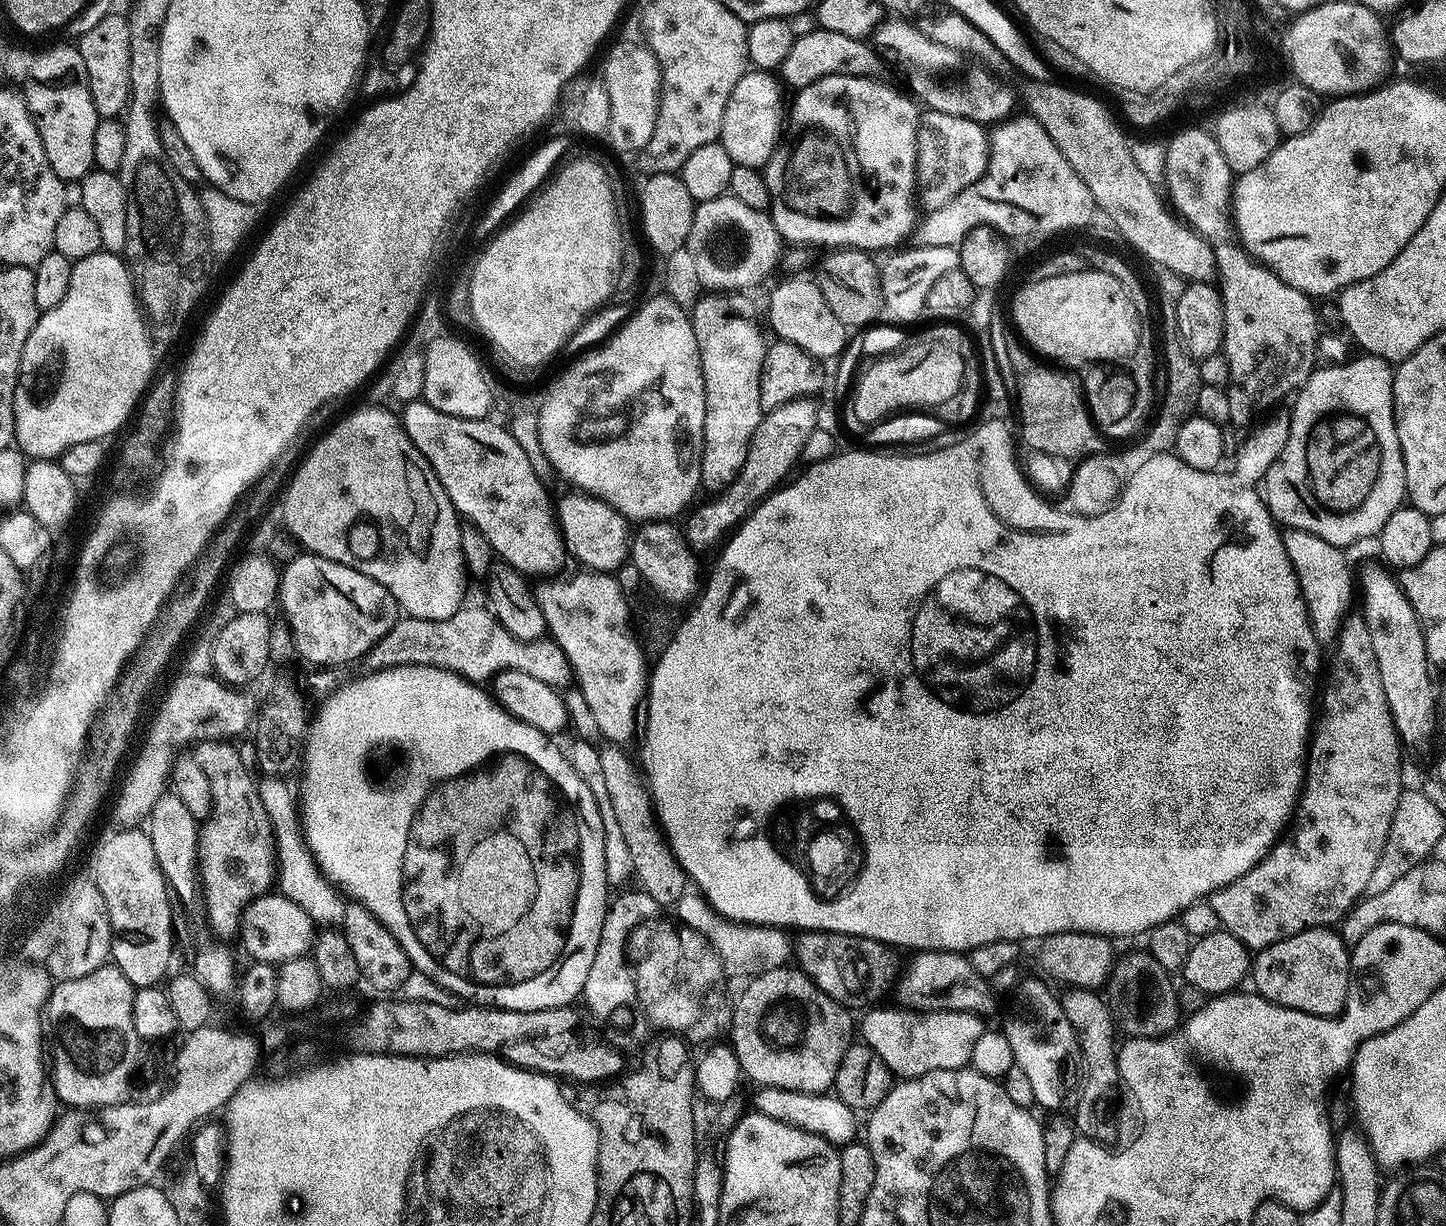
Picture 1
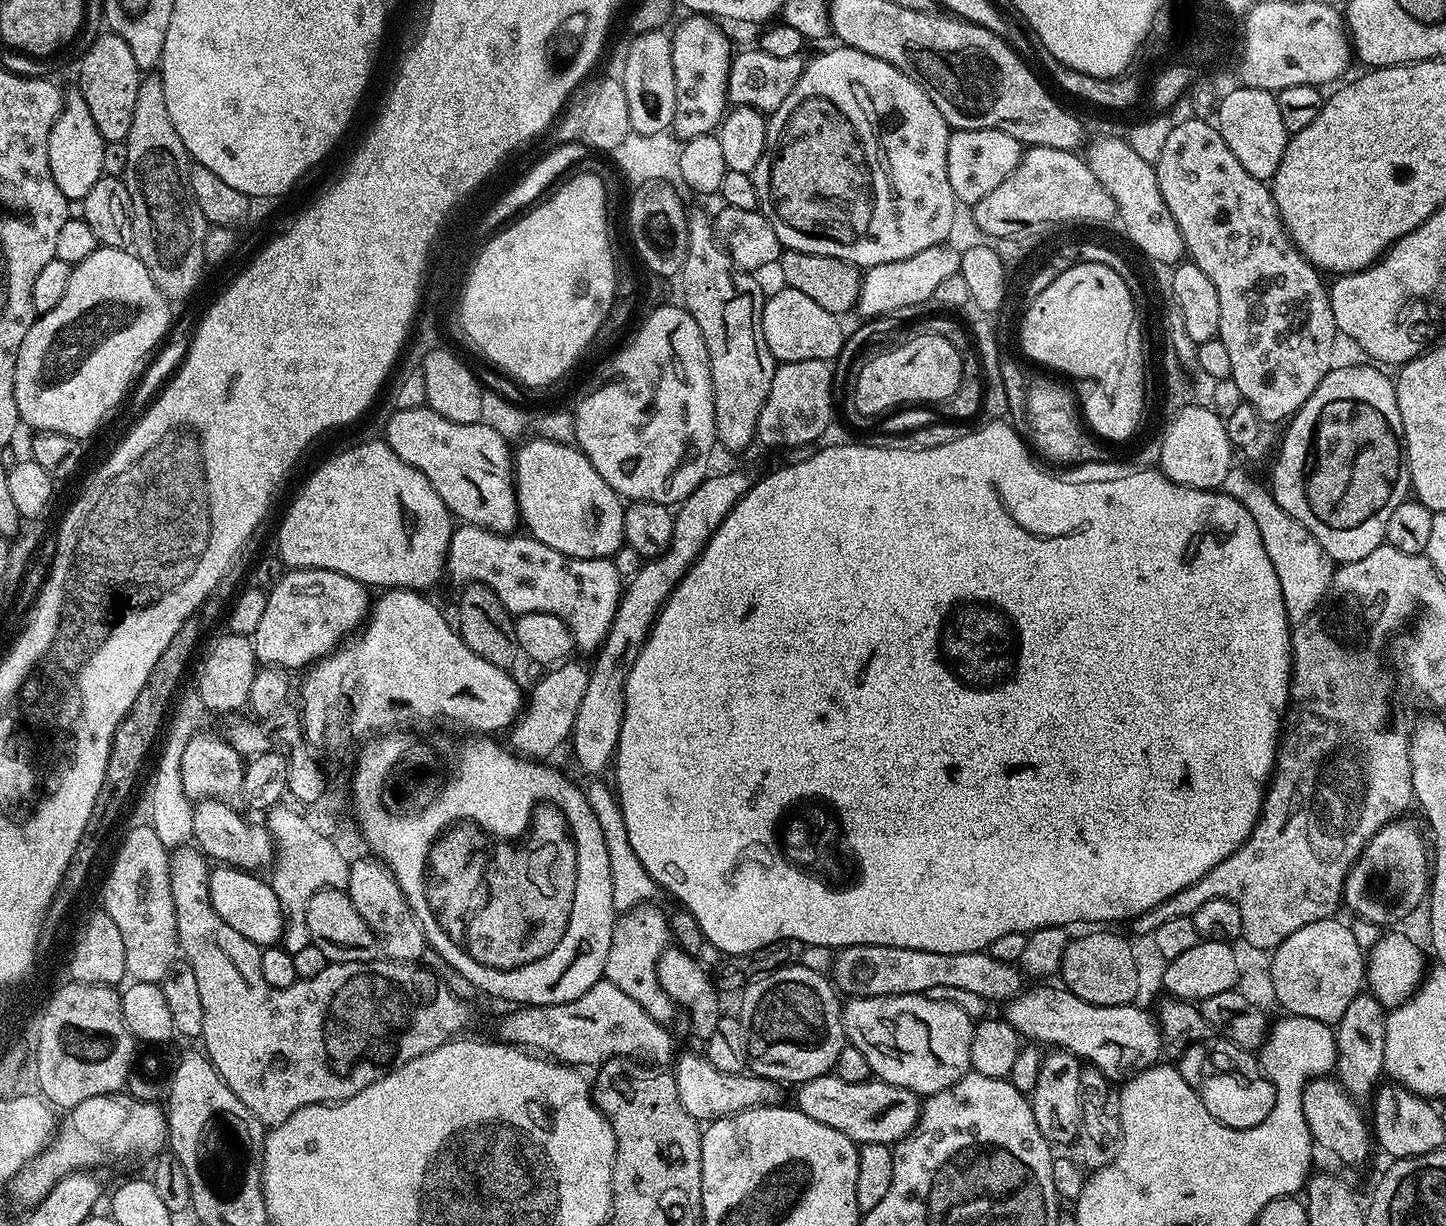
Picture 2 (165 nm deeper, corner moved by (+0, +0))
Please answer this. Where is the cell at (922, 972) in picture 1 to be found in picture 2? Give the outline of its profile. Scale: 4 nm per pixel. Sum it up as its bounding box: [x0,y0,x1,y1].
[1002,986,1162,1082]

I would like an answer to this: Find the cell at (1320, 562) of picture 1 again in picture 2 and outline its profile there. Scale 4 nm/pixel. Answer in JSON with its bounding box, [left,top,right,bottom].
[1220,466,1336,625]

